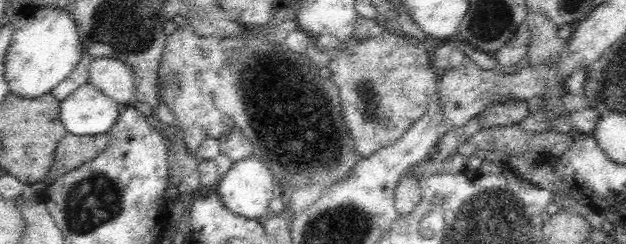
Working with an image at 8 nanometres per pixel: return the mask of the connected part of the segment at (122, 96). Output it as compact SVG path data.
M96 58L90 64L88 80L116 103L134 103L136 78L128 64L114 58Z

